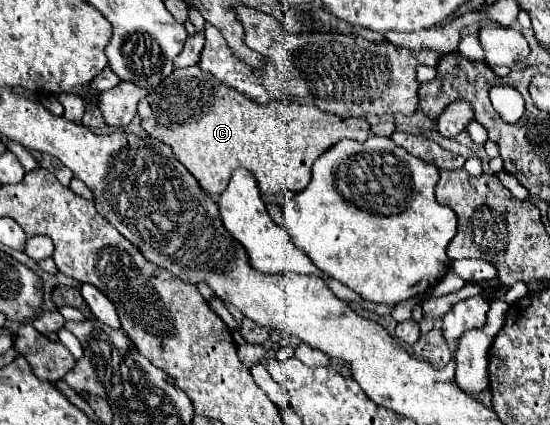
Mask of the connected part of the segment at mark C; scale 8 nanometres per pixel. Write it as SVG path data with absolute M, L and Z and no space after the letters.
M198 67L174 69L160 87L140 101L138 117L142 129L150 137L166 143L176 159L196 177L198 185L212 197L224 191L232 171L238 167L254 175L260 193L298 193L310 181L312 163L330 145L340 139L366 141L370 131L362 119L326 117L298 103L272 101L268 105L256 105Z

